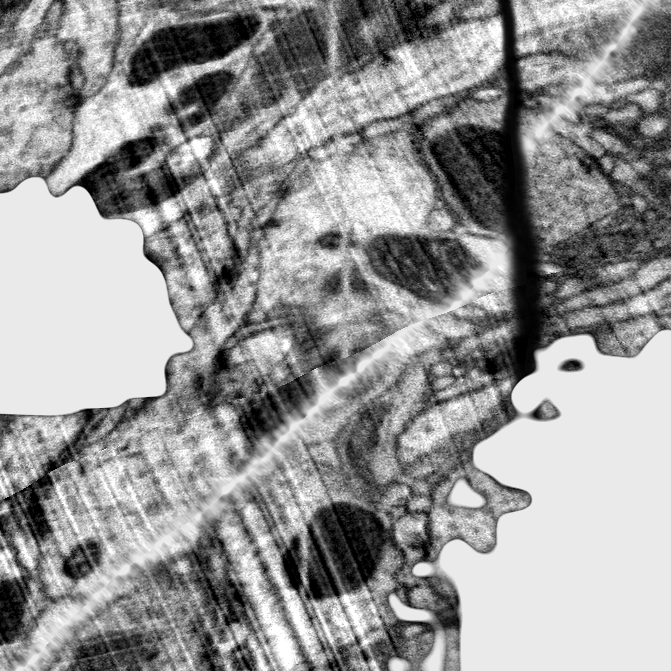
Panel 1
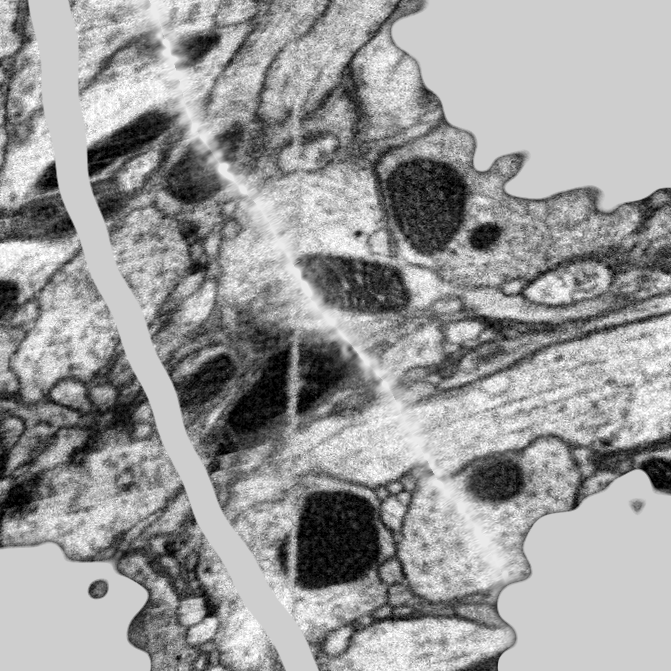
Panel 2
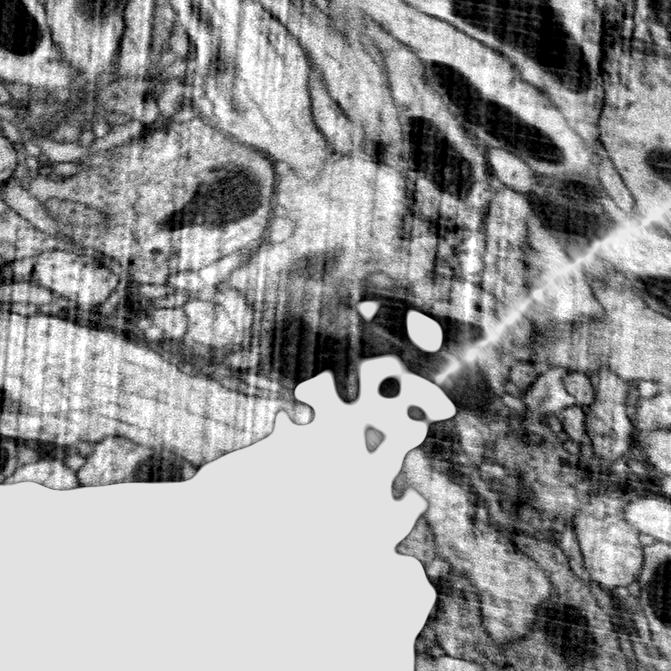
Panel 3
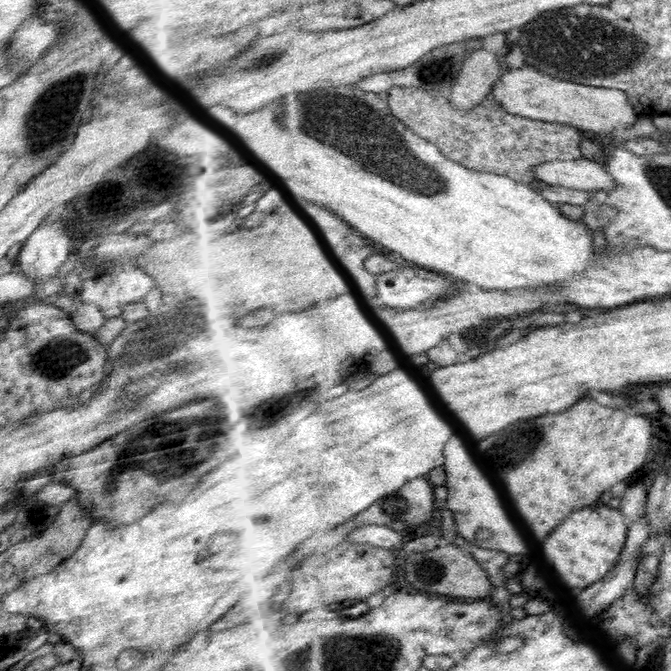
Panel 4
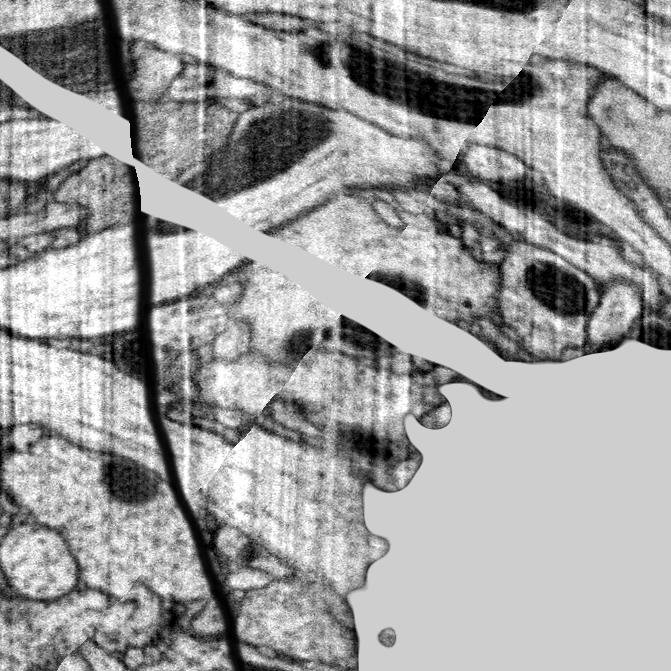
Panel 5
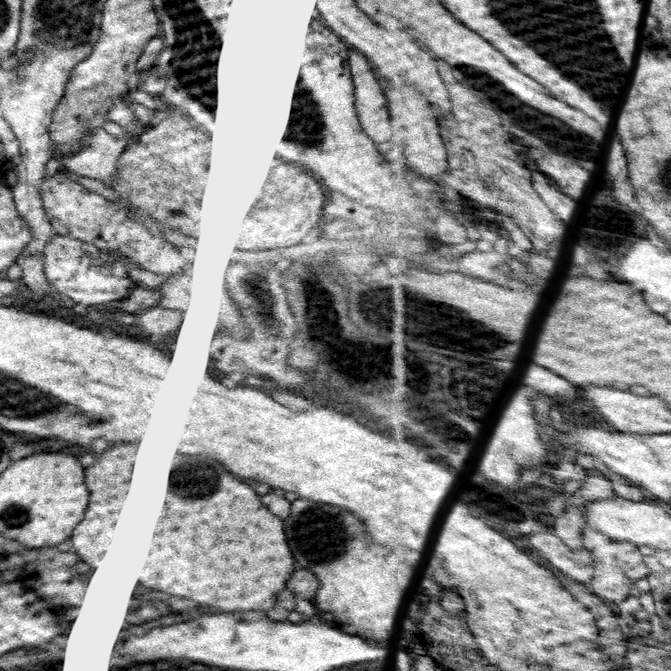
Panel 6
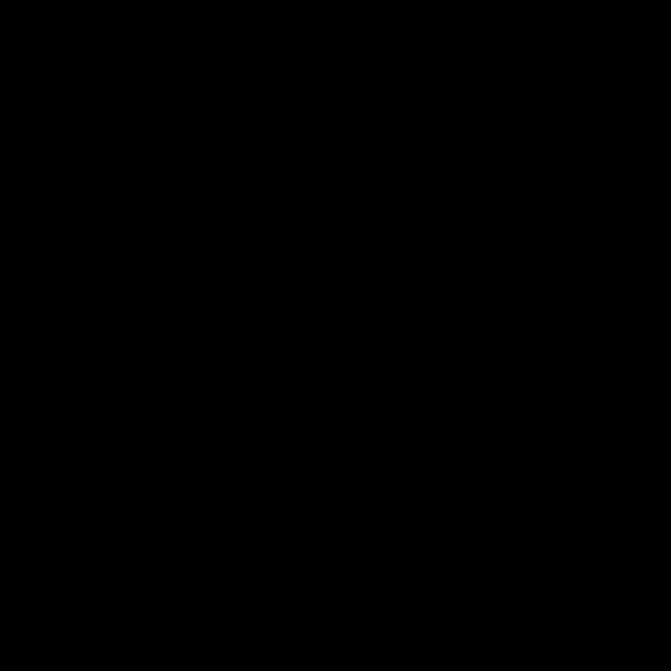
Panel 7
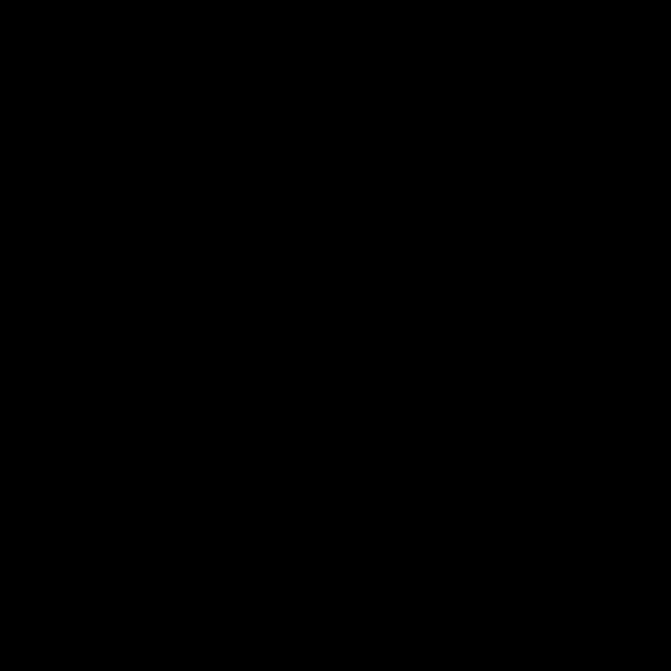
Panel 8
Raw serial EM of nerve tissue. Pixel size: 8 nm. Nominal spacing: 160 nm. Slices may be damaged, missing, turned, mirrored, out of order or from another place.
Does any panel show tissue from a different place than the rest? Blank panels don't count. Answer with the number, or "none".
none

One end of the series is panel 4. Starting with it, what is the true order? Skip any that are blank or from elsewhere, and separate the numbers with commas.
4, 5, 1, 2, 3, 6

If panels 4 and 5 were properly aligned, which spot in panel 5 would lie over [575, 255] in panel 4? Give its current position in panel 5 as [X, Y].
[71, 289]

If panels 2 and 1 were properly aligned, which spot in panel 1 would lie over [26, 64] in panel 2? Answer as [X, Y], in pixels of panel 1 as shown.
[104, 42]

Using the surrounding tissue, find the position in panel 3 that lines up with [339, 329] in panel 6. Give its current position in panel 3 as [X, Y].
[298, 324]

